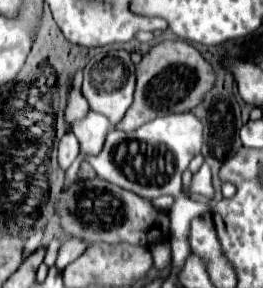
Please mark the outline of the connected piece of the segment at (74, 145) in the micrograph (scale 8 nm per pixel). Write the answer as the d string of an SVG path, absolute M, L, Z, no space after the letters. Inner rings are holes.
M66 133L58 143L58 165L62 167L62 171L66 171L76 157L78 157L78 141L74 133Z

